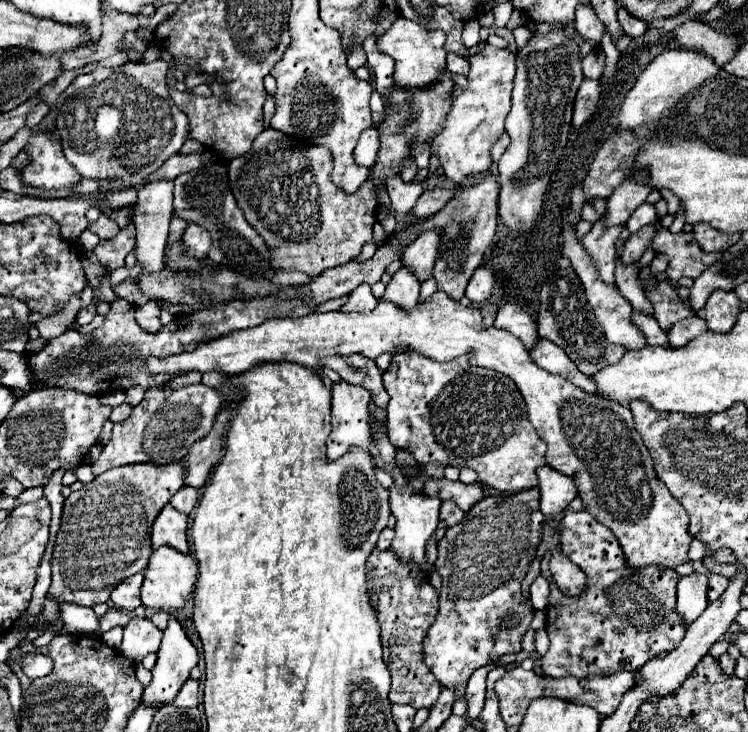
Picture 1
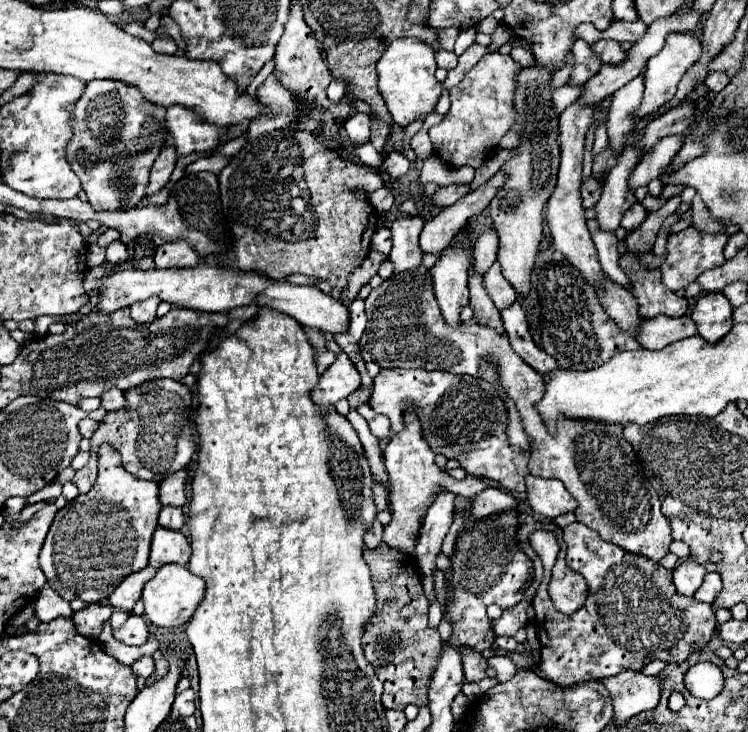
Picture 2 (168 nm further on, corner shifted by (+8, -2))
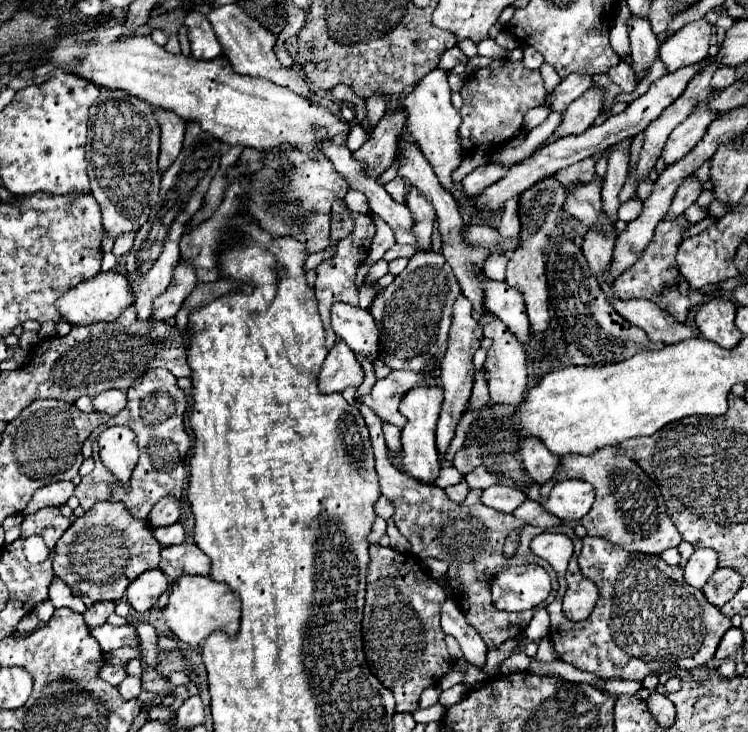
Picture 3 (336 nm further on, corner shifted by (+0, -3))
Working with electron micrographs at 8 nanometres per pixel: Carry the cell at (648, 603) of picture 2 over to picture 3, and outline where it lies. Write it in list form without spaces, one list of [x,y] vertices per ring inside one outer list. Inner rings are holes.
[[[586,536],[578,564],[584,578],[590,578],[600,590],[600,598],[594,612],[584,622],[572,622],[564,616],[562,606],[558,606],[556,598],[556,602],[548,606],[548,614],[552,624],[550,640],[554,644],[554,650],[564,662],[584,672],[592,672],[600,678],[644,680],[650,674],[660,676],[678,668],[690,670],[696,666],[704,666],[714,658],[722,636],[732,628],[730,618],[722,616],[722,612],[706,600],[702,590],[696,590],[686,584],[684,570],[680,566],[668,566],[660,556],[630,554],[622,548],[606,544],[606,540]]]

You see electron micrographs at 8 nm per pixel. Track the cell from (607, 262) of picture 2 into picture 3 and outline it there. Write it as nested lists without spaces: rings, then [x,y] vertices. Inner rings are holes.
[[[607,150],[601,153],[598,162],[596,162],[596,178],[592,182],[586,184],[576,184],[570,186],[566,184],[566,200],[564,200],[564,210],[578,218],[584,226],[592,228],[596,224],[600,224],[600,230],[604,234],[614,234],[612,226],[606,226],[606,216],[602,212],[602,204],[600,204],[600,188],[602,188],[602,180],[607,171],[608,153]]]

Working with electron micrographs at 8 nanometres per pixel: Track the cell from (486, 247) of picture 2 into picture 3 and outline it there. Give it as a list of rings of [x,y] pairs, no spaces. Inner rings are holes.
[[[514,196],[514,198],[510,198],[510,200],[504,204],[502,222],[500,222],[500,228],[498,228],[504,238],[512,238],[512,236],[518,236],[518,234],[520,234],[518,204],[520,204],[520,196]]]

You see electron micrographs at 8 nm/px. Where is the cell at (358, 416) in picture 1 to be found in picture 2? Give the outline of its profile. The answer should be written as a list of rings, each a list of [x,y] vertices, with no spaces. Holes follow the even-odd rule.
[[[340,351],[338,359],[320,375],[318,387],[314,387],[312,391],[312,401],[320,411],[326,411],[358,389],[360,389],[360,373],[356,371],[348,355]]]

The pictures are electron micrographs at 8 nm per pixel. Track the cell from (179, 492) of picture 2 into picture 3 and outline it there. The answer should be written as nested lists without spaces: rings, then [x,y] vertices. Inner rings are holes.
[[[164,498],[160,500],[152,512],[148,514],[148,526],[154,530],[154,528],[160,528],[160,526],[170,526],[170,524],[176,524],[178,518],[180,518],[180,504],[176,504],[176,500],[172,498]]]

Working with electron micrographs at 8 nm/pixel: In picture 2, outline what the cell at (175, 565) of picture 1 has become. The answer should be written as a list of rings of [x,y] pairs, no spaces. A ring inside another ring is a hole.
[[[166,563],[144,585],[144,591],[142,591],[144,613],[146,613],[146,617],[148,617],[148,621],[152,625],[158,625],[158,627],[180,627],[192,617],[192,611],[196,609],[196,603],[200,603],[202,595],[204,595],[204,579],[192,575],[184,565]]]

